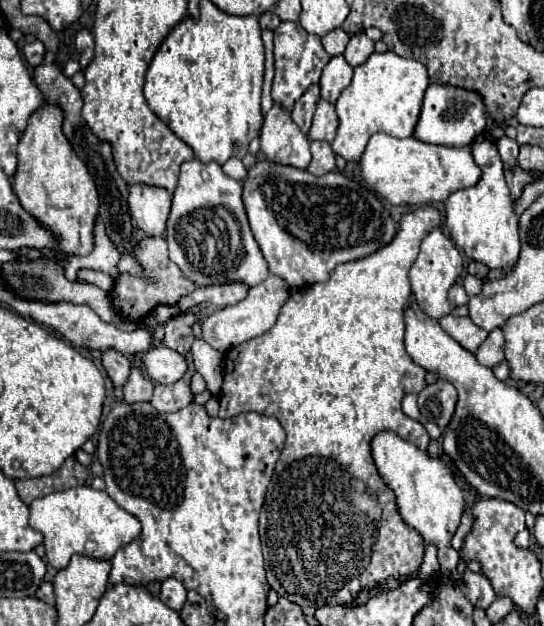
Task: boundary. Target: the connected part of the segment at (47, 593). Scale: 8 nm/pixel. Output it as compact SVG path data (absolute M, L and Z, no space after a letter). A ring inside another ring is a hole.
M43 582L43 584L39 586L39 590L37 590L37 598L53 606L53 604L55 604L55 594L53 594L53 584L51 584L51 582Z

